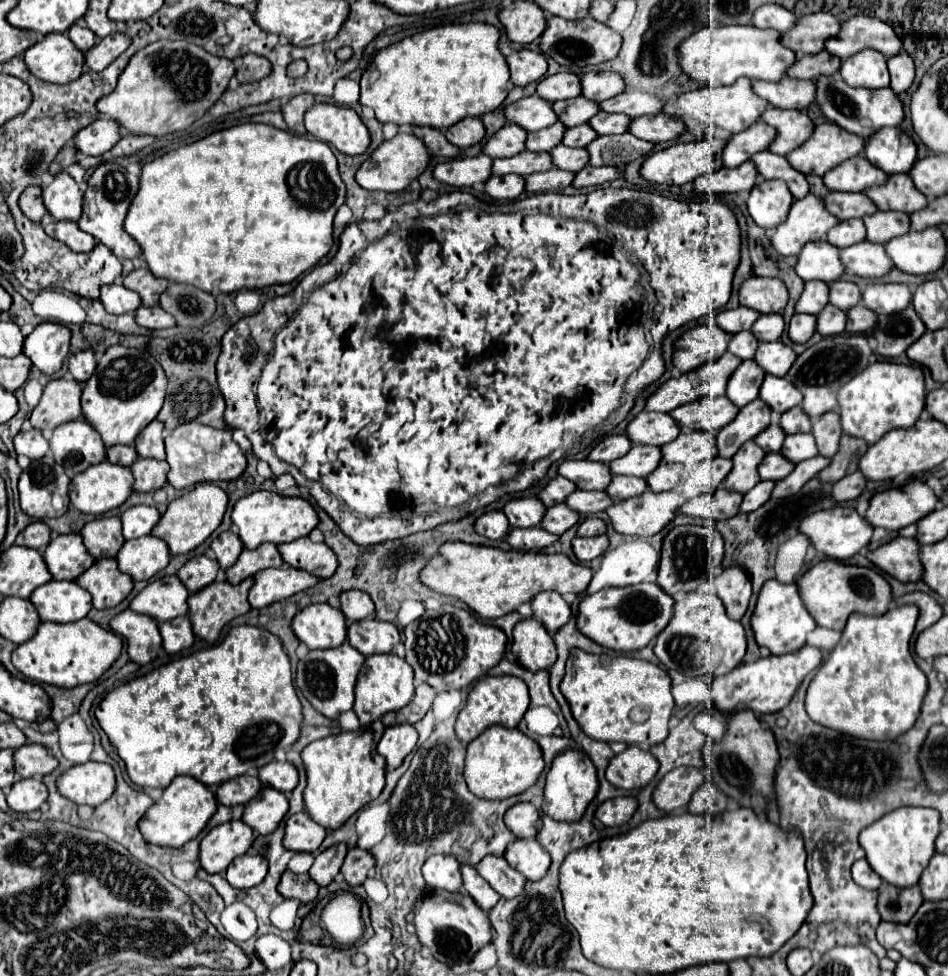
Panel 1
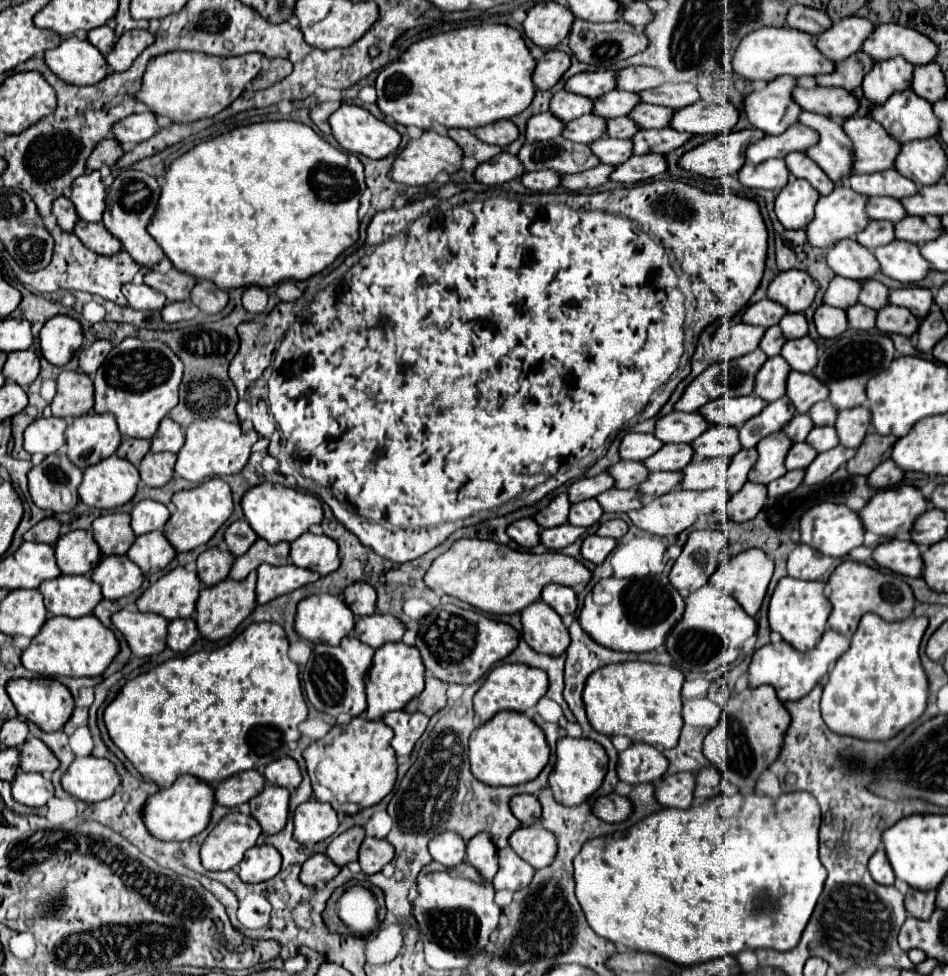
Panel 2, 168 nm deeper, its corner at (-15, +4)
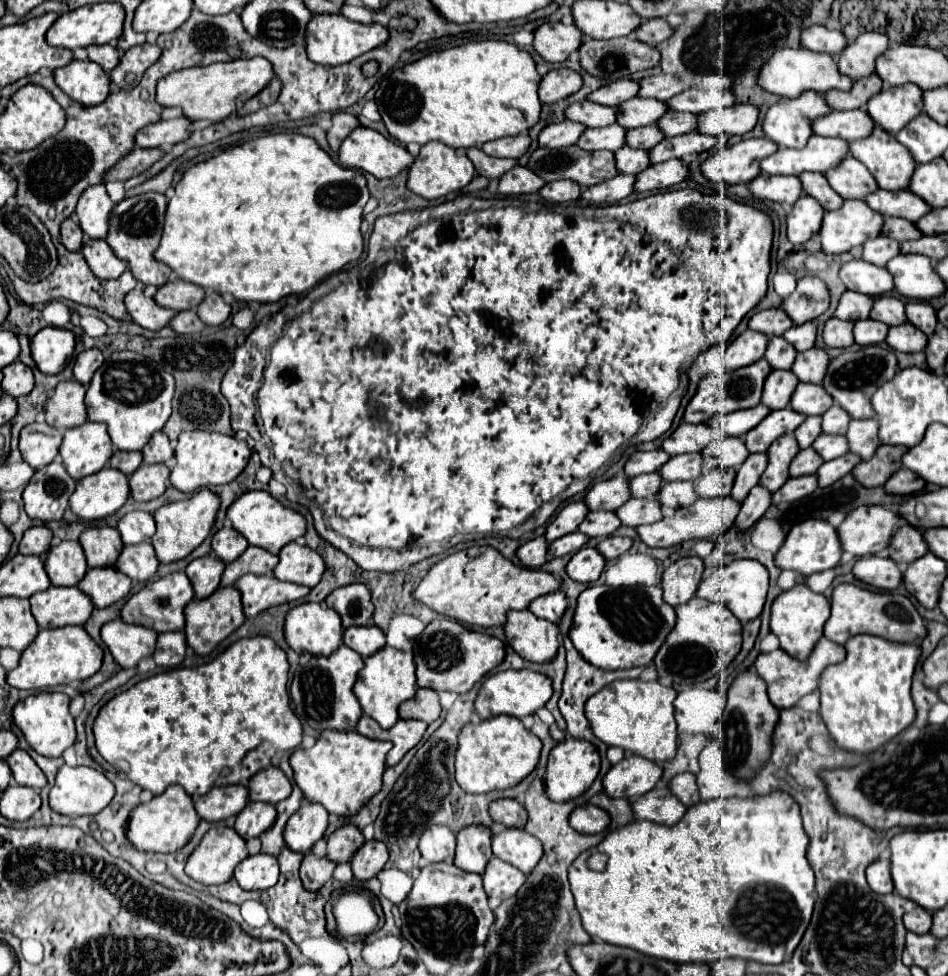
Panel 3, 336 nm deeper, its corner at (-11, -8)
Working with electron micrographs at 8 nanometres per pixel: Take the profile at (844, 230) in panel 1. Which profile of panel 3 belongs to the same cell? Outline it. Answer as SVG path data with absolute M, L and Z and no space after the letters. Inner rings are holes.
M878 236L874 240L868 240L862 250L862 258L874 266L886 266L886 262L898 254L900 254L900 244L892 238L886 238L886 236Z

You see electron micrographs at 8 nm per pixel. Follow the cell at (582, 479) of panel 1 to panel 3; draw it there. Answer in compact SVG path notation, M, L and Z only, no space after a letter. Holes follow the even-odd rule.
M658 472L640 474L630 478L630 492L634 498L654 498L662 486L662 478Z

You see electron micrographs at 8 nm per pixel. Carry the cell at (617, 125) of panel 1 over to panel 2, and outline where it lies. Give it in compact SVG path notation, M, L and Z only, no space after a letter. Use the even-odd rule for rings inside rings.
M640 104L636 106L628 116L636 118L640 122L640 128L666 128L670 126L670 120L674 116L674 108L660 108L654 104Z

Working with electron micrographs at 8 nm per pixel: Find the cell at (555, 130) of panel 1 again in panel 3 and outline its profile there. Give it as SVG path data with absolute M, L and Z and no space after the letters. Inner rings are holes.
M610 124L604 128L586 128L582 136L578 138L576 146L584 148L588 152L594 150L618 150L624 146L626 130L620 124Z

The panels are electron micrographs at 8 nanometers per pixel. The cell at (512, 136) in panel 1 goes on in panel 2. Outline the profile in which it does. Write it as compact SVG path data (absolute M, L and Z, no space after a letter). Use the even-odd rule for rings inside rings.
M544 112L538 116L532 116L532 120L528 122L526 128L526 140L532 142L542 142L542 140L552 140L556 136L560 136L564 130L564 122L554 116L552 112Z

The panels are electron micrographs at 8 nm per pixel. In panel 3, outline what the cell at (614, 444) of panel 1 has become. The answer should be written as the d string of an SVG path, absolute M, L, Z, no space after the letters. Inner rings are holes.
M662 448L652 450L652 452L636 450L636 452L632 452L630 458L626 460L624 470L626 470L628 478L638 476L638 474L646 474L646 472L658 472L660 466L662 466L664 462L668 462L668 458L670 458L670 456L668 456Z

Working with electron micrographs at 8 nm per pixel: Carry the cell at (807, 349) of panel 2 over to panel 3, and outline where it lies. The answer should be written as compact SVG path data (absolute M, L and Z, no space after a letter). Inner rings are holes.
M810 348L806 352L798 352L792 372L800 382L816 382L820 384L828 366L828 354L820 348Z

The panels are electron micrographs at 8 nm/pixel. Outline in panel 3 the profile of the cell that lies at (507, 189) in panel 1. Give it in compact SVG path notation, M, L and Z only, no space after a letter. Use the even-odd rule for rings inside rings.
M568 180L552 182L552 184L546 184L538 192L538 196L548 202L572 202L572 200L580 198L580 186L576 186L574 182L568 182Z

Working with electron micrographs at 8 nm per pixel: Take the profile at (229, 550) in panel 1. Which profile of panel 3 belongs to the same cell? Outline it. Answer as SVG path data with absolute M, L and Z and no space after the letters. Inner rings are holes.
M224 526L222 530L218 530L212 538L212 550L226 564L238 560L246 552L246 548L248 548L248 540L230 526Z

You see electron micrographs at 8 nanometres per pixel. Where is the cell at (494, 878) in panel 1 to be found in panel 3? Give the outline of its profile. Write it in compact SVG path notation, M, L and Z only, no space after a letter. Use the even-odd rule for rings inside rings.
M496 856L488 862L482 878L484 878L484 890L486 890L492 910L496 909L506 898L514 896L526 880L526 876L518 868L514 868L512 864Z

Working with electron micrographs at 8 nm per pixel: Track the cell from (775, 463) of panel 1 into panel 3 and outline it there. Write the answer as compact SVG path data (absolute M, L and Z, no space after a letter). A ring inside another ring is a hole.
M812 448L800 450L790 464L790 476L796 478L796 476L804 476L804 474L814 474L816 468L822 466L822 462L824 460L816 452L812 452Z

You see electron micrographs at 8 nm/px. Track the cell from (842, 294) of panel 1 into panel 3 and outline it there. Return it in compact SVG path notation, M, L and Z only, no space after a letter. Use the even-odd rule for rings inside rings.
M878 296L874 298L874 306L870 312L872 320L884 322L888 326L896 326L896 324L904 324L906 316L904 316L904 304L894 298L894 296Z

